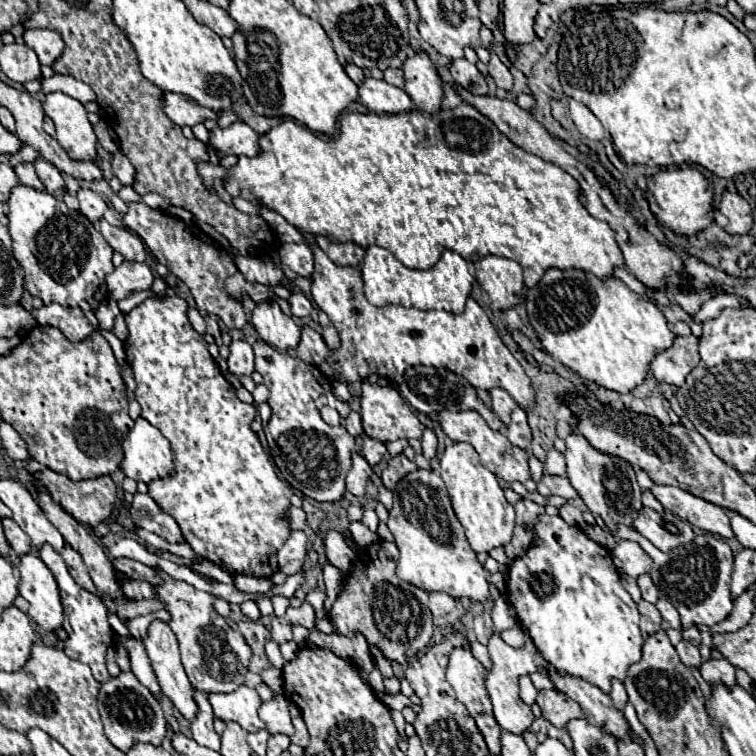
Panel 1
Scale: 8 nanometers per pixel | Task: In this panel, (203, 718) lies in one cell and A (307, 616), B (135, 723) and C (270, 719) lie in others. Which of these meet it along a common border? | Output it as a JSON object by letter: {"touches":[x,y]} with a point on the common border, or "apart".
{"A":"apart","B":"apart","C":"apart"}

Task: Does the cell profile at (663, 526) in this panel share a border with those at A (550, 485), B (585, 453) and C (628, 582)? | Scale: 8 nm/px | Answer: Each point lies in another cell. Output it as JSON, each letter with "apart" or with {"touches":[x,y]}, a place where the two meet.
{"A":"apart","B":{"touches":[634,516]},"C":"apart"}

